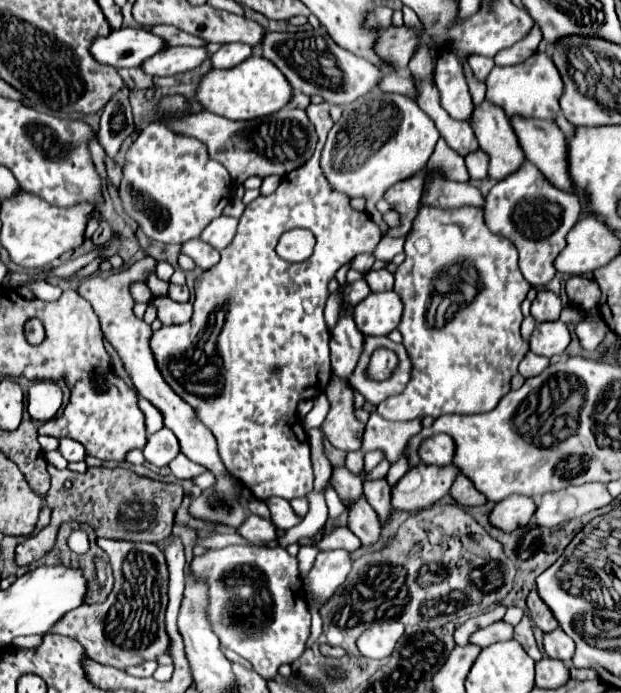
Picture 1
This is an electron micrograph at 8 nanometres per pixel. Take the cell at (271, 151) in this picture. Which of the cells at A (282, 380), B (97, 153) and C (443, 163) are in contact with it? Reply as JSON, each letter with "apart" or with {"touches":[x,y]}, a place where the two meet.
{"A":{"touches":[314,147]},"B":"apart","C":"apart"}

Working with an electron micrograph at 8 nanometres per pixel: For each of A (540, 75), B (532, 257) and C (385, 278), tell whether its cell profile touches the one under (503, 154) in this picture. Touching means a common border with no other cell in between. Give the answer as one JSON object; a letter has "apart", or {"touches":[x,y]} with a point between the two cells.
{"A":{"touches":[498,107]},"B":{"touches":[511,173]},"C":"apart"}

